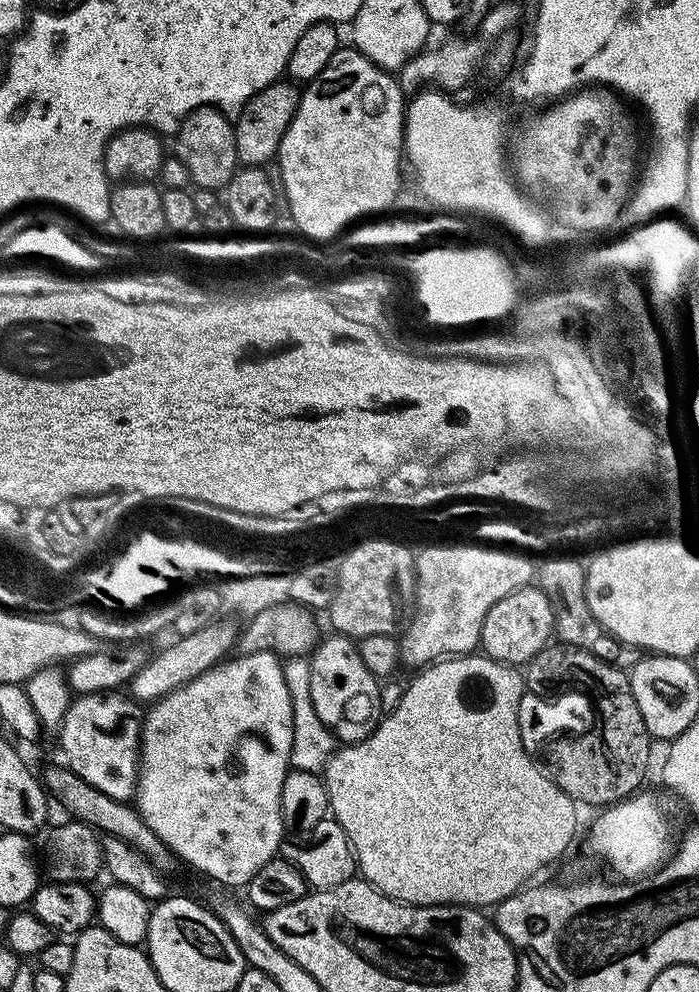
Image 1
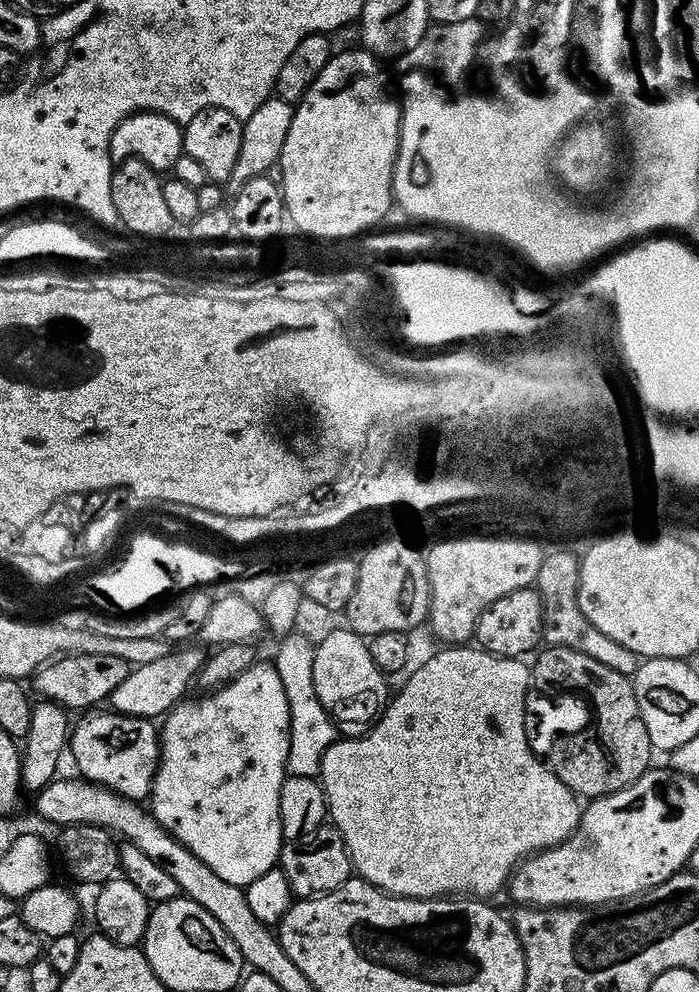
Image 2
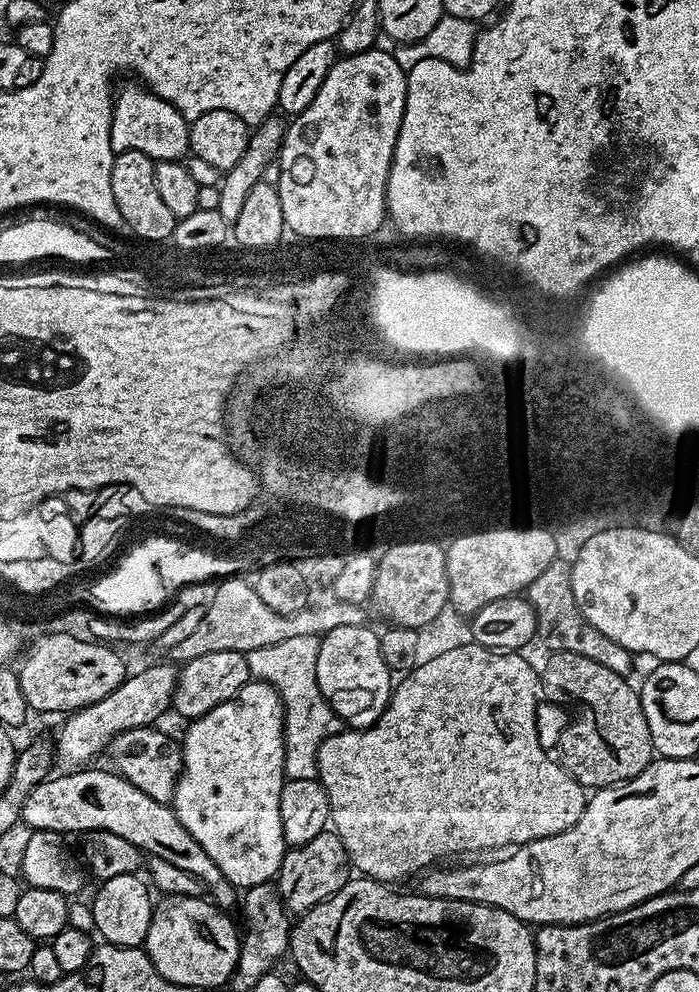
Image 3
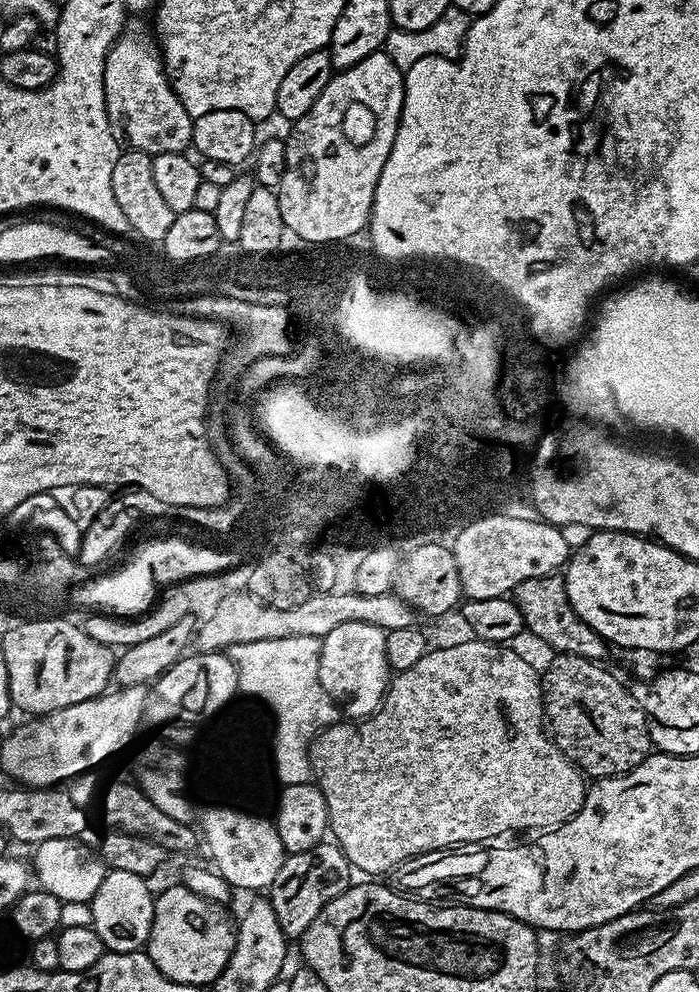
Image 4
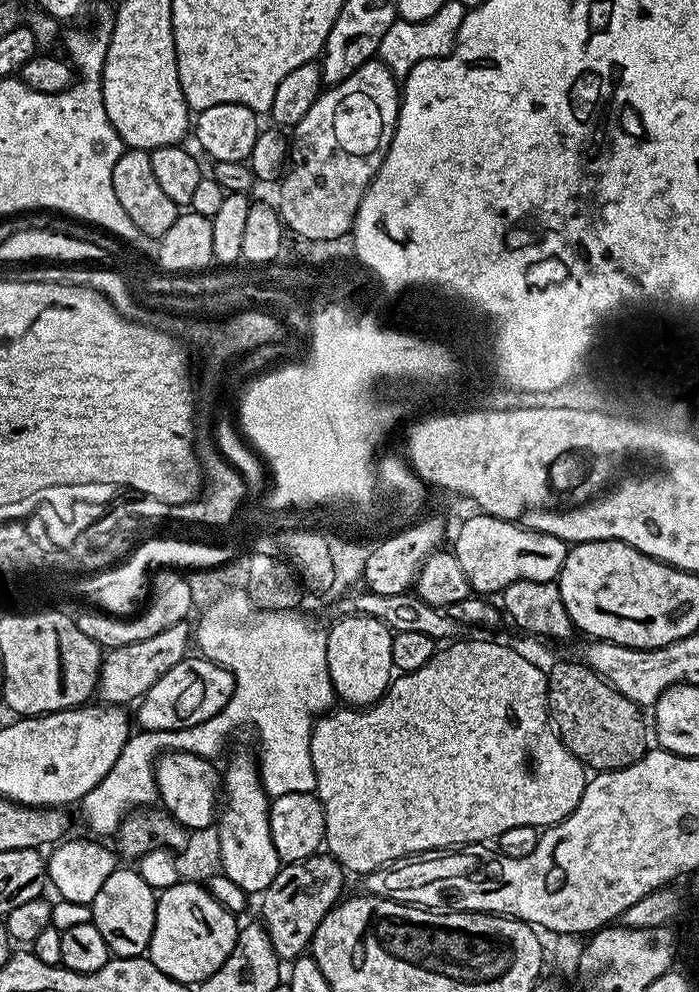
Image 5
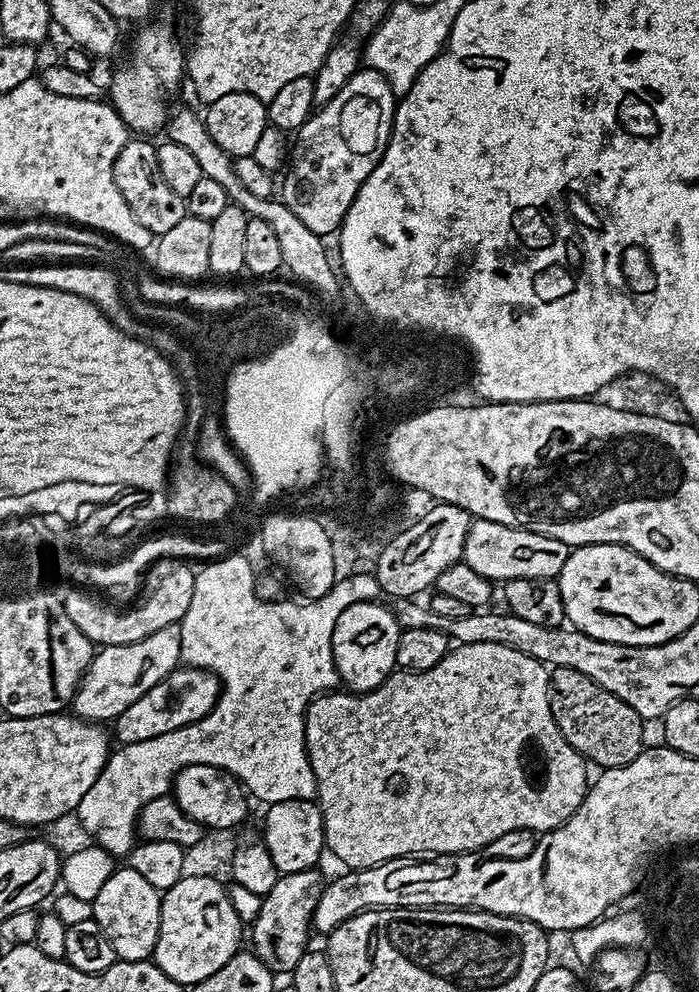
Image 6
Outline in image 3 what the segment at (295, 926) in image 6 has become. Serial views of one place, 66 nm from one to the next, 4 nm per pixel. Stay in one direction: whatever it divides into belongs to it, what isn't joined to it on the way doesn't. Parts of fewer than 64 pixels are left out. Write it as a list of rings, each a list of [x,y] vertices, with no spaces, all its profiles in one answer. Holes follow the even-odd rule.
[[[325,830],[318,834],[318,838],[310,838],[310,842],[297,844],[285,851],[274,883],[289,913],[303,914],[329,900],[348,884],[349,879],[350,861],[346,846],[342,846],[342,838],[338,838],[335,830]]]

